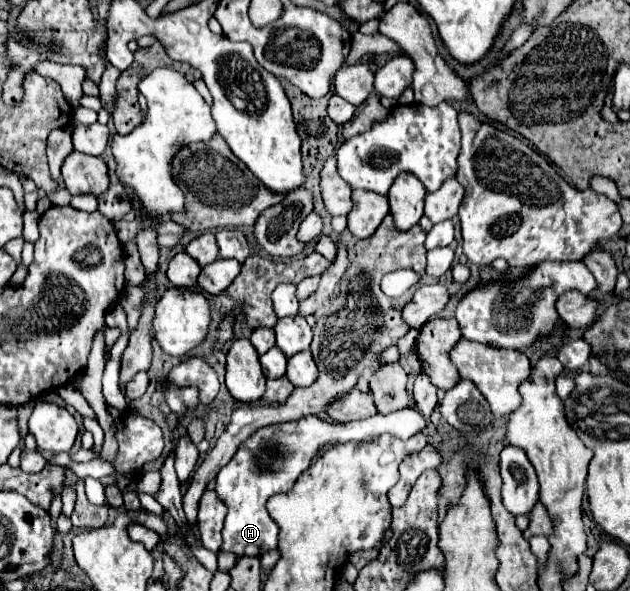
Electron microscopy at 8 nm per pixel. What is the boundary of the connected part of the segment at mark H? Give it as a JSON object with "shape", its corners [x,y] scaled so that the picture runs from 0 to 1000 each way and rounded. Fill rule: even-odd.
{"shape":[[[633,692],[617,702],[602,699],[595,706],[557,712],[557,716],[522,716],[500,702],[490,702],[475,712],[414,723],[392,746],[379,753],[370,777],[348,797],[348,814],[341,810],[341,831],[363,861],[354,892],[354,922],[348,932],[370,936],[376,939],[376,946],[383,946],[389,939],[414,942],[440,926],[443,895],[430,882],[421,851],[427,841],[459,831],[468,821],[468,814],[478,807],[478,800],[490,794],[497,773],[510,763],[510,756],[529,750],[551,750],[551,746],[576,750],[608,733],[617,733],[643,746],[675,729],[675,723],[678,723],[675,702],[659,692]]]}

